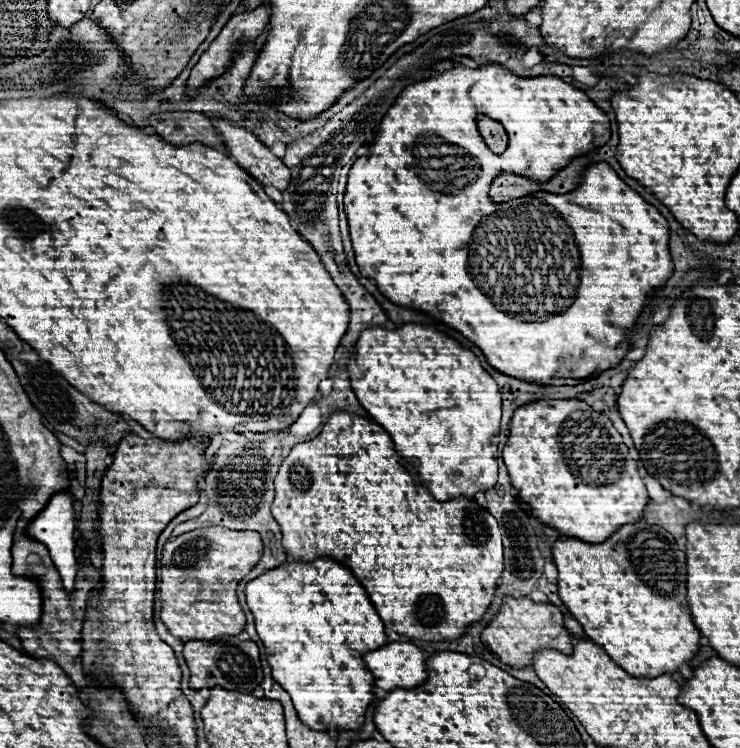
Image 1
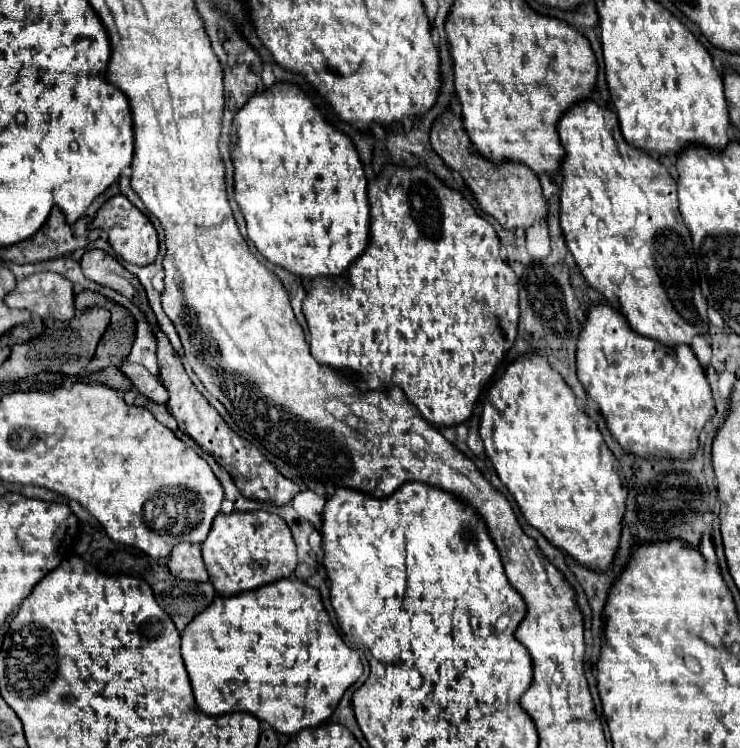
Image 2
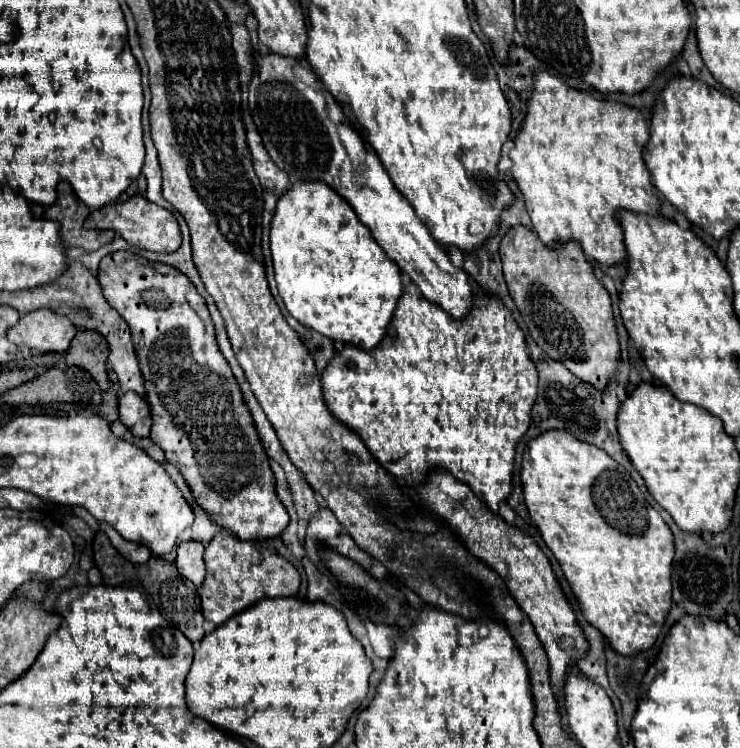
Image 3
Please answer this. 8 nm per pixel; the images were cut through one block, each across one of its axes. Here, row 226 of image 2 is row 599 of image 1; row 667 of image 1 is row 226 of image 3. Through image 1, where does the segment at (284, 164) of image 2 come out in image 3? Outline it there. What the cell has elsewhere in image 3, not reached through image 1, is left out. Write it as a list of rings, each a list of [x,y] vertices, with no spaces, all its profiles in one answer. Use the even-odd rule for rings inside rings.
[[[294,182],[280,196],[272,214],[270,250],[280,298],[302,326],[366,350],[374,348],[384,338],[394,306],[402,294],[400,268],[376,244],[370,230],[358,222],[350,204],[336,190],[324,182]]]

